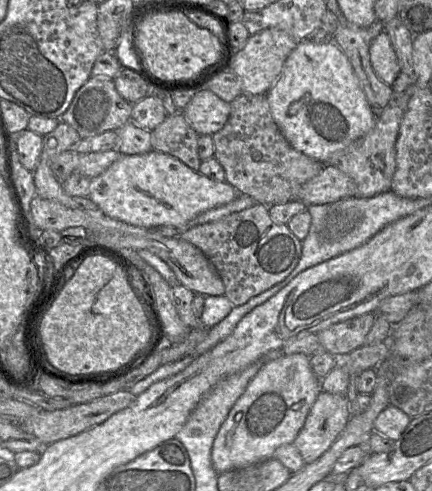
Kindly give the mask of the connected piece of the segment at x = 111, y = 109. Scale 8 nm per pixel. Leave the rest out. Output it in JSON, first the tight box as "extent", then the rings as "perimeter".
{"extent":[61,77,133,139],"perimeter":[[[90,77],[76,92],[61,121],[73,127],[81,139],[94,137],[106,131],[117,130],[131,121],[133,104],[126,101],[116,90],[114,80],[109,77]]]}

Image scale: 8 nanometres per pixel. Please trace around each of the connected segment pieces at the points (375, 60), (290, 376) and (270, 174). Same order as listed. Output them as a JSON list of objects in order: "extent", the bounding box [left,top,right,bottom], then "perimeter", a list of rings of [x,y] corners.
[{"extent":[370,30,401,86],"perimeter":[[[384,30],[377,35],[370,47],[371,62],[379,78],[392,86],[401,69],[391,39]]]},{"extent":[211,354,322,474],"perimeter":[[[304,354],[286,355],[263,366],[236,401],[214,439],[211,460],[215,471],[220,474],[257,464],[272,458],[279,446],[292,444],[321,391],[322,379],[314,374],[310,357]]]},{"extent":[212,93,325,205],"perimeter":[[[242,93],[231,101],[228,121],[212,137],[214,157],[225,171],[225,181],[238,193],[248,195],[262,205],[298,200],[298,190],[325,166],[288,143],[272,117],[266,94]]]}]

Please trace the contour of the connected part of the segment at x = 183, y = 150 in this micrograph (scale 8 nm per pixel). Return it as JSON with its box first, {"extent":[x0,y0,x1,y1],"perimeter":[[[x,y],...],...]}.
{"extent":[151,114,199,172],"perimeter":[[[183,114],[168,115],[163,123],[151,131],[153,150],[166,153],[199,172],[199,134],[190,126]]]}

